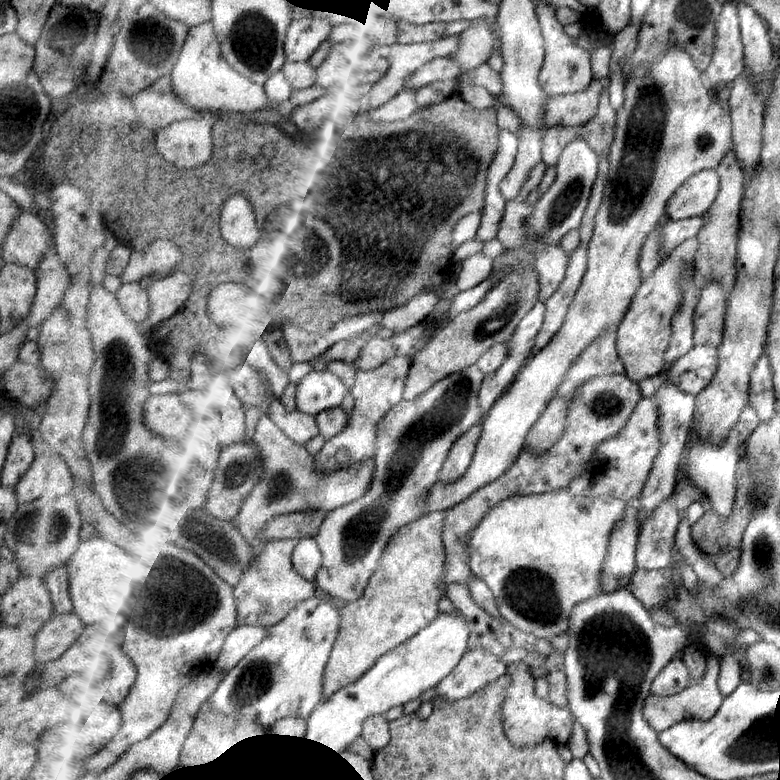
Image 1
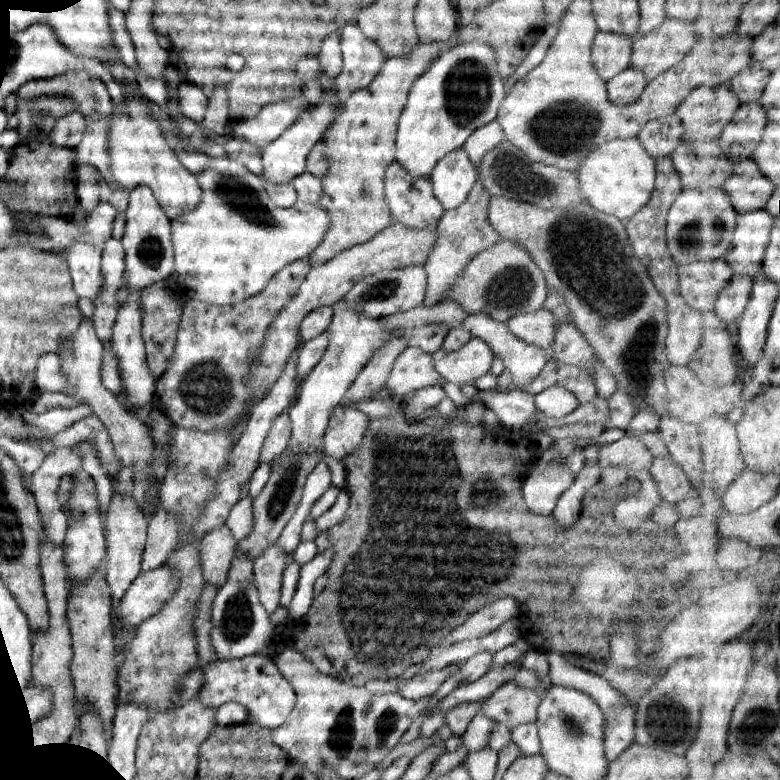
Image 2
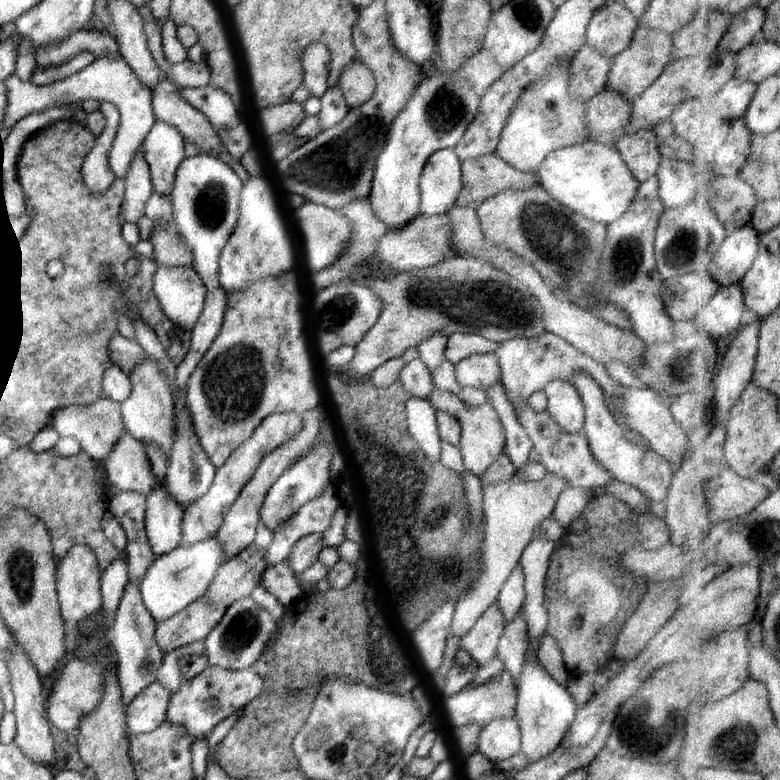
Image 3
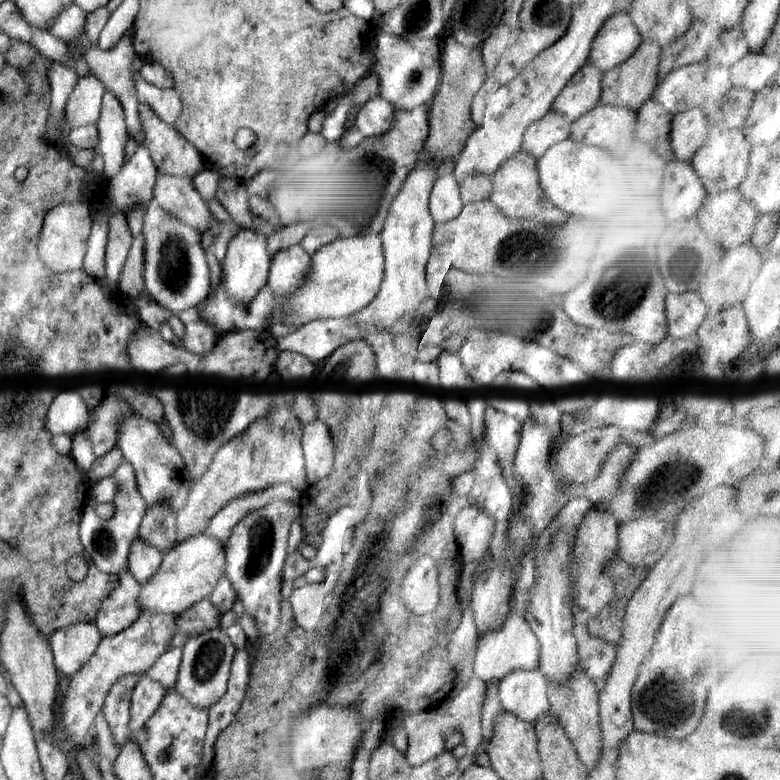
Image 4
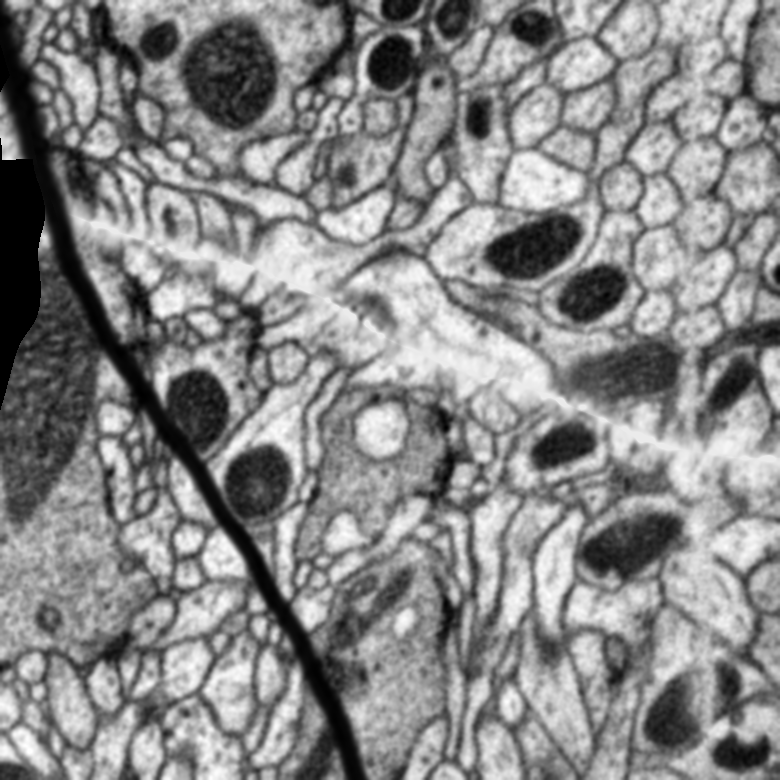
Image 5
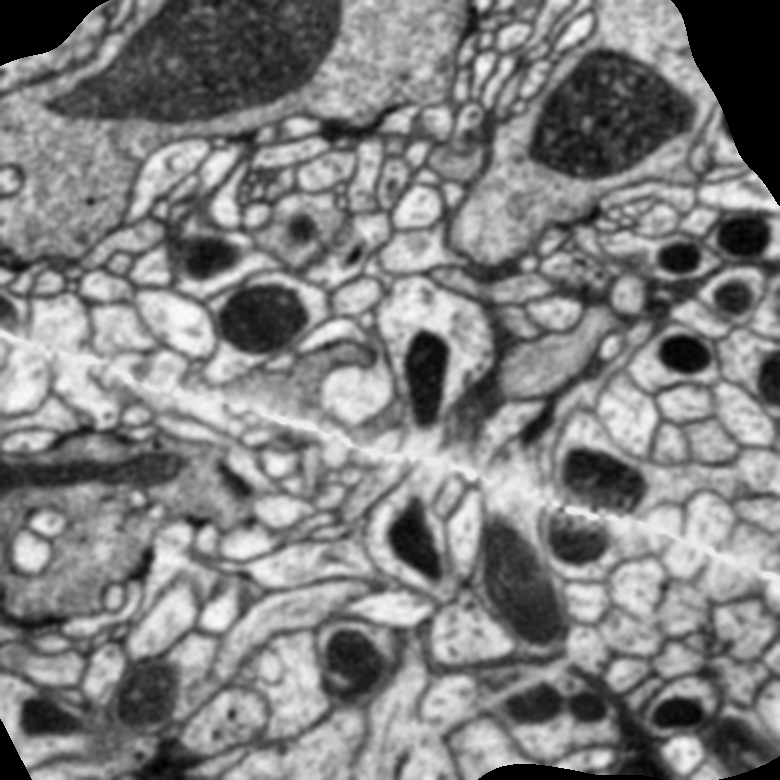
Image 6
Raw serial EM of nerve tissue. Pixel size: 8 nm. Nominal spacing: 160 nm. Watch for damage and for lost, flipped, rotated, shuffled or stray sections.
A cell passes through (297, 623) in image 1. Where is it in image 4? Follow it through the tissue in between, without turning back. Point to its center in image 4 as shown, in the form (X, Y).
(407, 237)

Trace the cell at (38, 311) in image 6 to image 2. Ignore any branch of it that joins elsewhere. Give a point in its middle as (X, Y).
(126, 727)

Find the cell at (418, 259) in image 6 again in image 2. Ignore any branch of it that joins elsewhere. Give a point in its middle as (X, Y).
(152, 60)

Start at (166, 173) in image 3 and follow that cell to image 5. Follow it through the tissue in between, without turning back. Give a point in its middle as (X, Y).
(103, 141)

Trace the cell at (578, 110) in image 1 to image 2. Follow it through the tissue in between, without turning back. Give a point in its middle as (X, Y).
(167, 751)

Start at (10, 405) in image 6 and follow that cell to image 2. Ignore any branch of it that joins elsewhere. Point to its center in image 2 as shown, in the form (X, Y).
(241, 627)

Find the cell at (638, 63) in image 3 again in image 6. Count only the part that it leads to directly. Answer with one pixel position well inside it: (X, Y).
(709, 443)

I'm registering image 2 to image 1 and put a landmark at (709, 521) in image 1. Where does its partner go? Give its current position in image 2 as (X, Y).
(60, 289)

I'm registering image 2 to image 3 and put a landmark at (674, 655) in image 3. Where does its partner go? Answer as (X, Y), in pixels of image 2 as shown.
(686, 651)

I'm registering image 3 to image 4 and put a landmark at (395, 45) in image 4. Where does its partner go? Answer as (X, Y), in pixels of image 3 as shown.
(385, 26)

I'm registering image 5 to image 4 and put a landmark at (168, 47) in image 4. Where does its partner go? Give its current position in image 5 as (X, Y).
(140, 32)

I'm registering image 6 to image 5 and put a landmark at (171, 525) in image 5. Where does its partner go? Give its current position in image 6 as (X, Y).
(143, 232)

